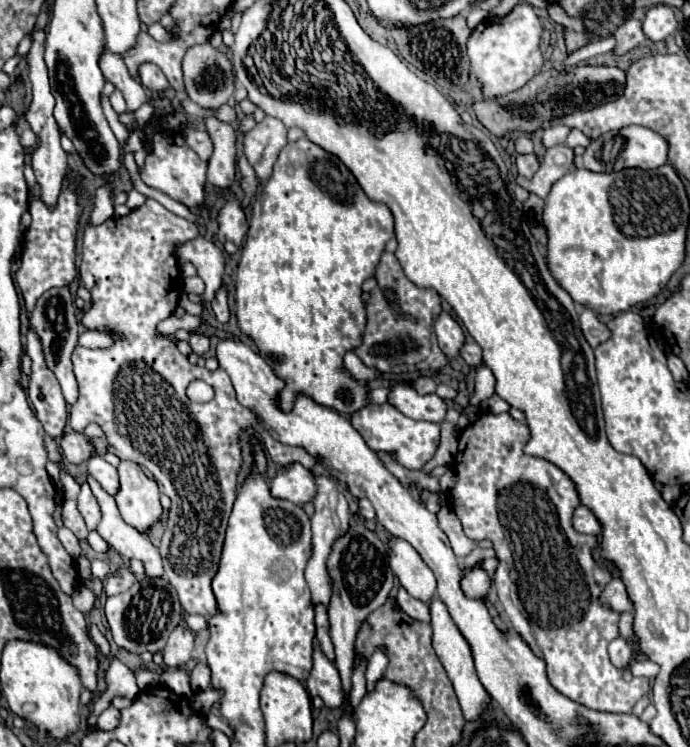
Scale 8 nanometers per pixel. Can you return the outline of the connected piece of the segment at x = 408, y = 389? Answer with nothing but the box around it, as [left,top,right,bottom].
[388,384,446,422]

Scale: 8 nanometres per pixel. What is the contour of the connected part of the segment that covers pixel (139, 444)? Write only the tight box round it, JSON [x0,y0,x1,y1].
[68,200,318,618]

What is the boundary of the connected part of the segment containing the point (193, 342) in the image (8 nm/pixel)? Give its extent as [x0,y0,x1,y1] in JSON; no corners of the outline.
[188,334,208,354]

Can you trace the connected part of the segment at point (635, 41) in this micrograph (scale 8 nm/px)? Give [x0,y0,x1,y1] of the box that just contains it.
[612,18,646,56]

